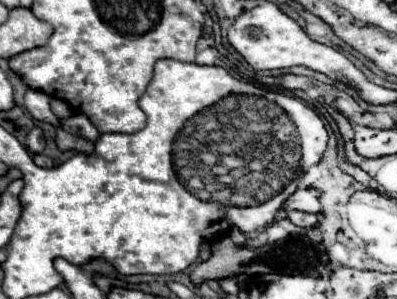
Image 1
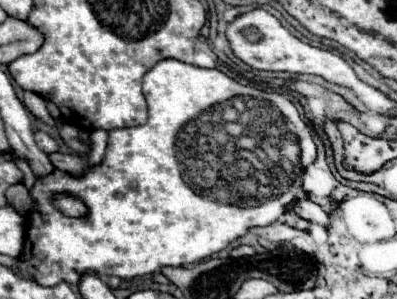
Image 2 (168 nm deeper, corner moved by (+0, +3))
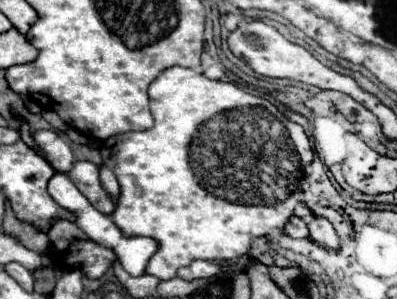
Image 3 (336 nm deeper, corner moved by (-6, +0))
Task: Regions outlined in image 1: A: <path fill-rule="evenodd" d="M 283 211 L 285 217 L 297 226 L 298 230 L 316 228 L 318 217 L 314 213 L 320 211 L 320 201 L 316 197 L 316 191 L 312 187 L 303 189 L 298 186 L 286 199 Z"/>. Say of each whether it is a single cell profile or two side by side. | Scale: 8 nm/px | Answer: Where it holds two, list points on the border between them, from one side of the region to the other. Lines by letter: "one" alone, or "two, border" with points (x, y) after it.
A: two, border (285, 213), (291, 209), (313, 213)

